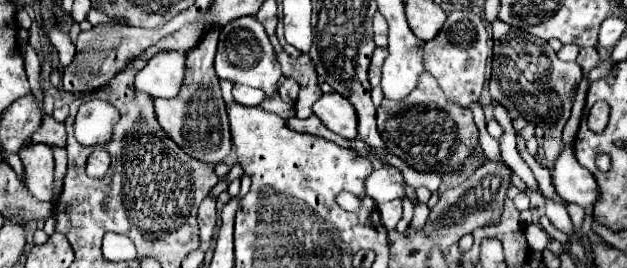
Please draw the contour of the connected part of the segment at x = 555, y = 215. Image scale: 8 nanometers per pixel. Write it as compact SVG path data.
M547 200L545 204L547 204L547 218L553 222L553 226L557 226L561 232L571 236L573 234L573 224L571 224L571 218L569 218L567 210L561 204L553 204L551 200Z

